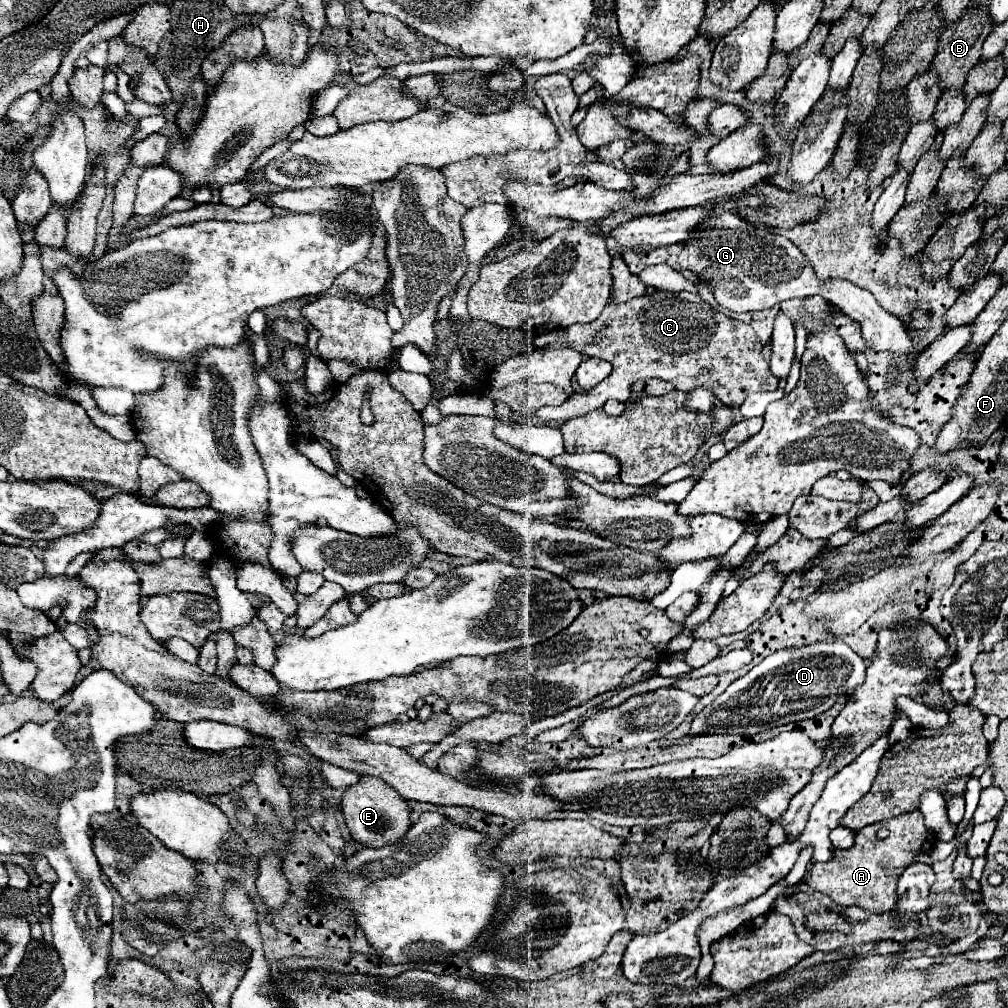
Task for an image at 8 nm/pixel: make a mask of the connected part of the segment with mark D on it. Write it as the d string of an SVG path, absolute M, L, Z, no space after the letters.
M817 641L805 647L781 649L755 665L745 677L731 683L713 703L709 703L697 717L691 721L689 735L755 735L769 731L779 725L797 723L803 719L813 719L825 711L829 711L839 695L849 695L855 685L861 685L865 677L865 661L843 641Z

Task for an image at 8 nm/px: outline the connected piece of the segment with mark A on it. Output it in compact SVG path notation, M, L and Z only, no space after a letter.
M921 811L897 815L857 831L855 845L851 849L839 849L831 861L813 865L805 881L843 905L857 905L877 913L891 911L897 903L897 881L901 873L915 861L915 855L931 851L933 843L935 835L925 827Z

